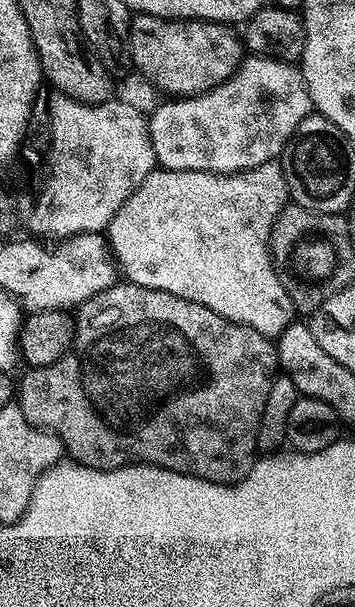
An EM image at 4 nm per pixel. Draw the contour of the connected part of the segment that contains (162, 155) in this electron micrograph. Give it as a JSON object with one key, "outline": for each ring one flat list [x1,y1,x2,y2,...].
{"outline":[[249,55,242,60,240,67,228,77,223,84,211,91,201,94,199,97,177,97,165,99,165,102,152,114,148,114,149,134,151,135,151,147,156,164,162,169,174,169,175,171,203,171,204,173,241,173,245,169,254,169,268,161,277,161,281,152,285,150,286,143,291,139,295,127,304,117,309,116,313,109,313,101,309,98,309,92,305,86,305,80,301,77,301,70,296,64,288,61,276,61,273,57,258,57]]}

